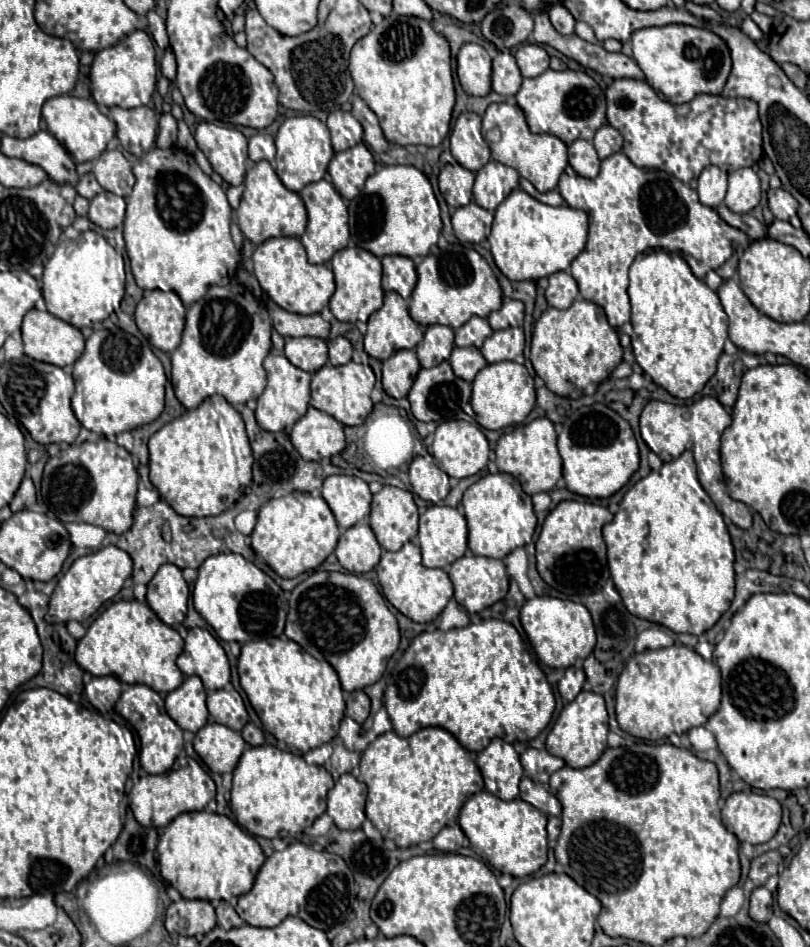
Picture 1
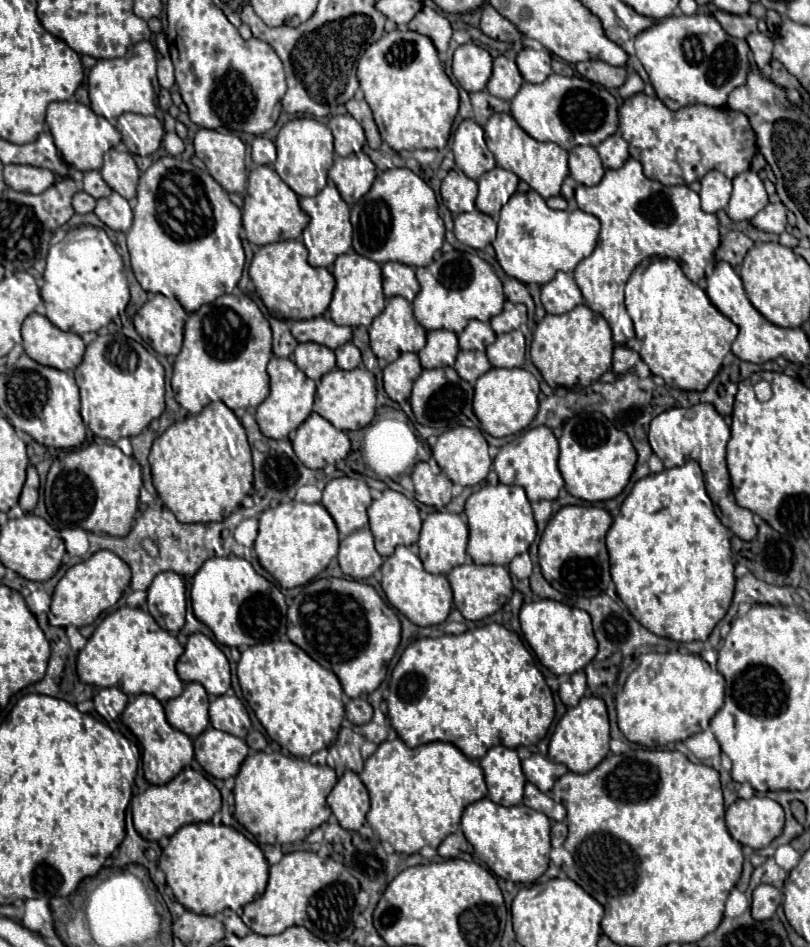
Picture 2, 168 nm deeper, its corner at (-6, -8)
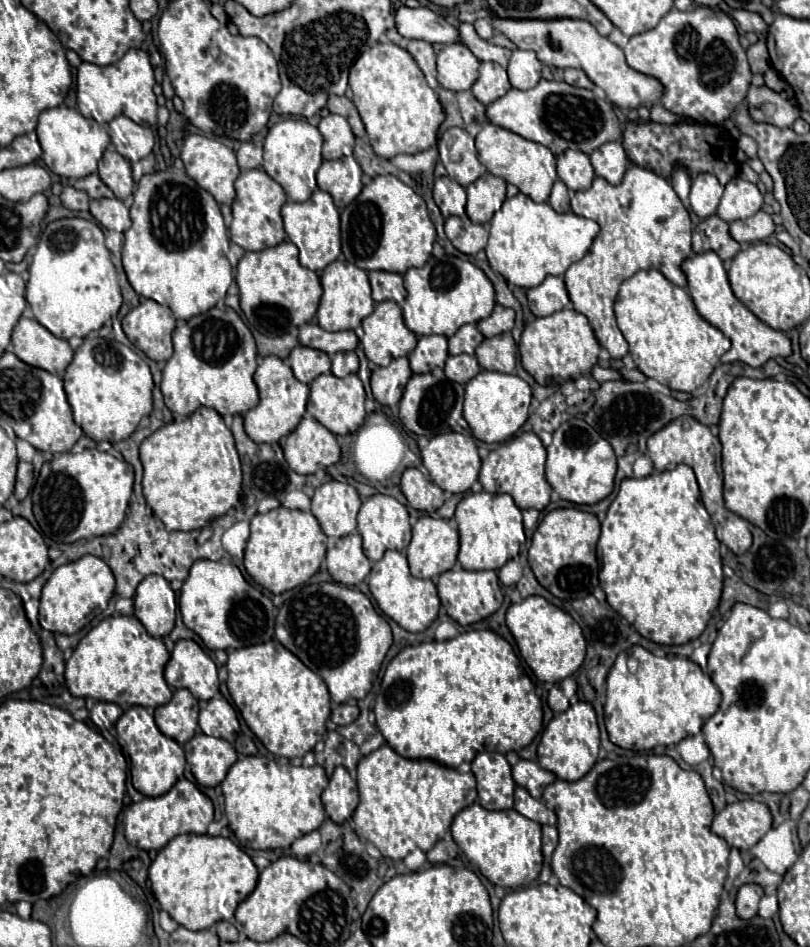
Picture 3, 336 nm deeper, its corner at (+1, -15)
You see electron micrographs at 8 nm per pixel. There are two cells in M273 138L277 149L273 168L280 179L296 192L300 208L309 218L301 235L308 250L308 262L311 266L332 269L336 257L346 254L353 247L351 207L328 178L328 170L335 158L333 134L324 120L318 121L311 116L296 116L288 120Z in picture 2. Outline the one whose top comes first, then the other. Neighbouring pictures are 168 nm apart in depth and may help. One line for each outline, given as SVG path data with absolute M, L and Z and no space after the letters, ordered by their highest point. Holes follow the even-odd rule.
M296 116L288 120L273 138L277 149L273 168L298 197L316 196L330 183L328 170L334 163L335 152L333 134L324 120L318 121L311 116Z
M332 183L325 186L316 196L299 197L299 201L302 212L308 215L309 218L308 224L306 224L306 228L304 228L301 235L302 242L304 242L308 250L308 262L311 266L332 269L336 257L341 254L346 254L346 252L351 251L353 247L353 227L352 223L350 223L351 207L344 201L340 192L338 192L338 189Z

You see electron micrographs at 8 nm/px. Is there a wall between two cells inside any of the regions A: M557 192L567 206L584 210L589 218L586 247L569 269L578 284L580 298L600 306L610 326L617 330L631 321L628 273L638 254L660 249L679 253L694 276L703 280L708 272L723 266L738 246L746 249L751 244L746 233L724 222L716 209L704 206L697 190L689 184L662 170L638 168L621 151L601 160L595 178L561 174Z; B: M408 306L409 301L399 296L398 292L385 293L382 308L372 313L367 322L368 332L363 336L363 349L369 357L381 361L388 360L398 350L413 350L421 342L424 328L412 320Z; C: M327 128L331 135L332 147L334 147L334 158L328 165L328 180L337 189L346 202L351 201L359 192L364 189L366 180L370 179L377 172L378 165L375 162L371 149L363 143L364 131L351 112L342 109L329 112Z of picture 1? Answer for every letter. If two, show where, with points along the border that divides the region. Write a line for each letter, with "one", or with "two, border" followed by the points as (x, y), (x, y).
A: one
B: one
C: two, border (362, 143), (356, 143), (352, 147), (335, 152)

